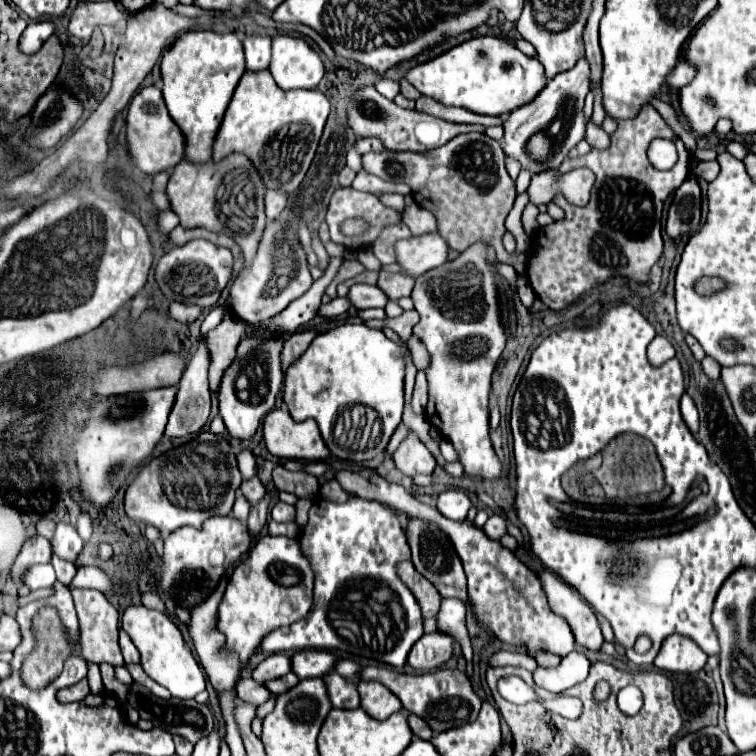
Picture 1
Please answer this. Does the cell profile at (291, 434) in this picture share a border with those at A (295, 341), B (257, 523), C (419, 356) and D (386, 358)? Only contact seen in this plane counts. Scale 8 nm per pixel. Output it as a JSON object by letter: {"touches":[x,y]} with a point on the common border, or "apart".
{"A":"apart","B":"apart","C":"apart","D":{"touches":[316,425]}}

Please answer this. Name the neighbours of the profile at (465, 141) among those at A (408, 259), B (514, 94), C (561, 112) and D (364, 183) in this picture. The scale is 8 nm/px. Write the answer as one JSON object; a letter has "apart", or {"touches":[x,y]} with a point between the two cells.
{"A":{"touches":[444,239]},"B":"apart","C":{"touches":[502,148]},"D":{"touches":[387,181]}}

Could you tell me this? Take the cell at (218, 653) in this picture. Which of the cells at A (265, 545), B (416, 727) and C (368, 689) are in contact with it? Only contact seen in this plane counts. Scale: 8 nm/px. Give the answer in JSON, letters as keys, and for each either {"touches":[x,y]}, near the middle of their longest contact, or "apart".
{"A":{"touches":[221,631]},"B":"apart","C":"apart"}

